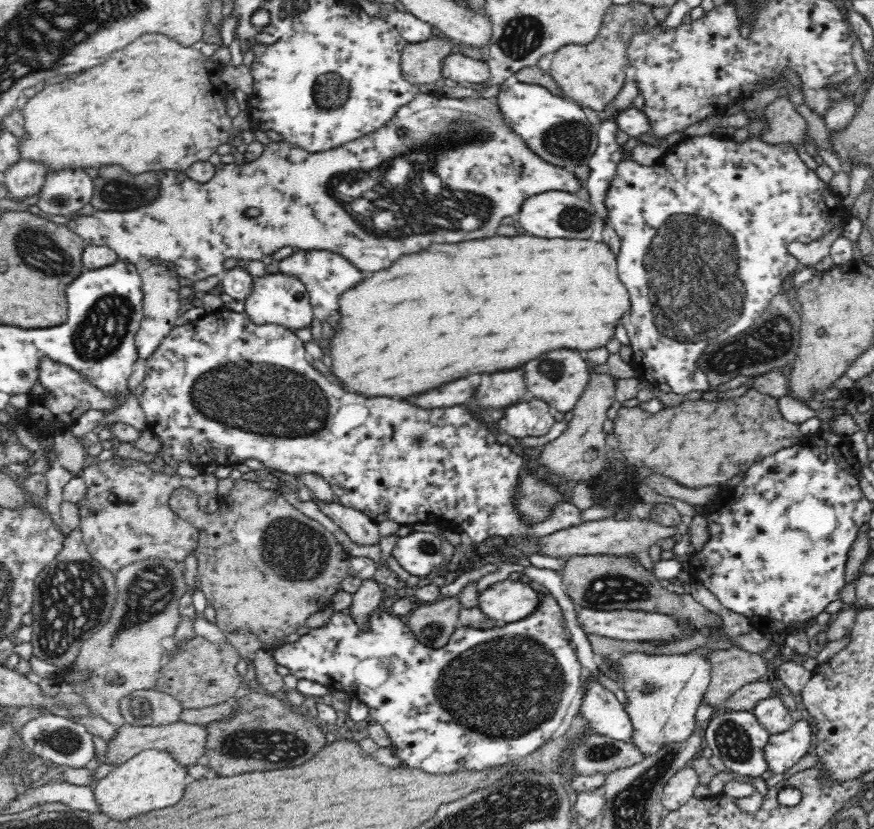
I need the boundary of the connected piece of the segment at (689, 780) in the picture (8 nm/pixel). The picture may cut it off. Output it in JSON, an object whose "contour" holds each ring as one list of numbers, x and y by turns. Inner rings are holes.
{"contour":[[686,766,677,770,664,786,661,798,664,808,674,811,686,804,693,796,694,788,698,786,698,783,699,776,693,768]]}

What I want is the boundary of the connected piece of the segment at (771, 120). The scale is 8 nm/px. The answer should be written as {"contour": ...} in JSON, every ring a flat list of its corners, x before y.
{"contour":[[783,95,764,108,765,127,759,139,766,144,790,143,794,149,808,142,807,123,790,102,788,95]]}

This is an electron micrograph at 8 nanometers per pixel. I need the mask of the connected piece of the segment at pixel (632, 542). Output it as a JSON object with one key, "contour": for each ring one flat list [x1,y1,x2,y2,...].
{"contour":[[605,519,598,521,583,522,580,526,563,529,549,536,536,539,536,546,530,548,533,553,544,554,554,558,568,560,572,555,633,555,635,558,652,572,652,558,648,553,650,546,659,540,673,537,677,533,677,527,665,527,660,523,648,519]]}

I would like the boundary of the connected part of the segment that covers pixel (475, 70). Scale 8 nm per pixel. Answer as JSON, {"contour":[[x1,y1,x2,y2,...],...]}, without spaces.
{"contour":[[450,53,444,58,442,77,484,86,490,80,490,69,486,61,473,53]]}

